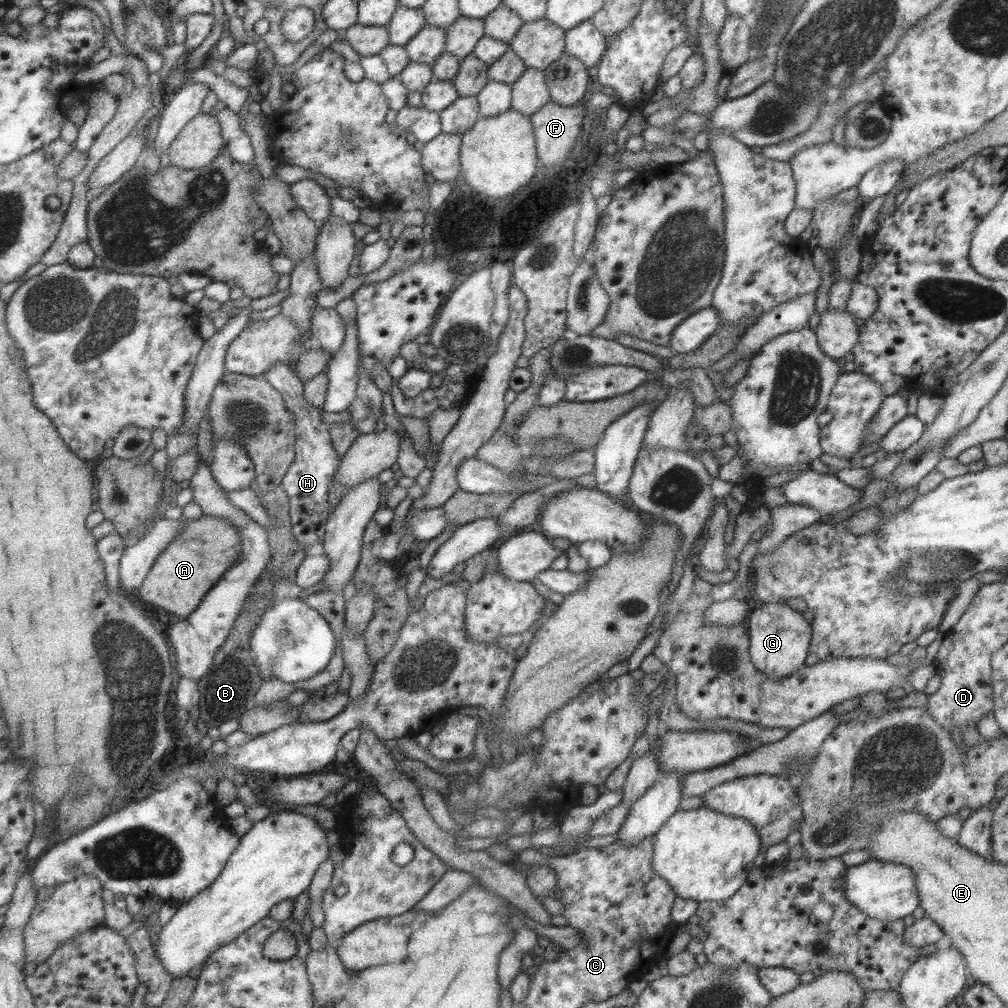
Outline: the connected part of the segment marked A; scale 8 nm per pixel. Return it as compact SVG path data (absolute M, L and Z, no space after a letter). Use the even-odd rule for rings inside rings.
M203 514L196 519L183 519L179 534L155 557L151 570L135 593L145 607L157 606L182 619L197 608L209 588L213 588L221 574L233 566L239 554L239 535L226 520Z

